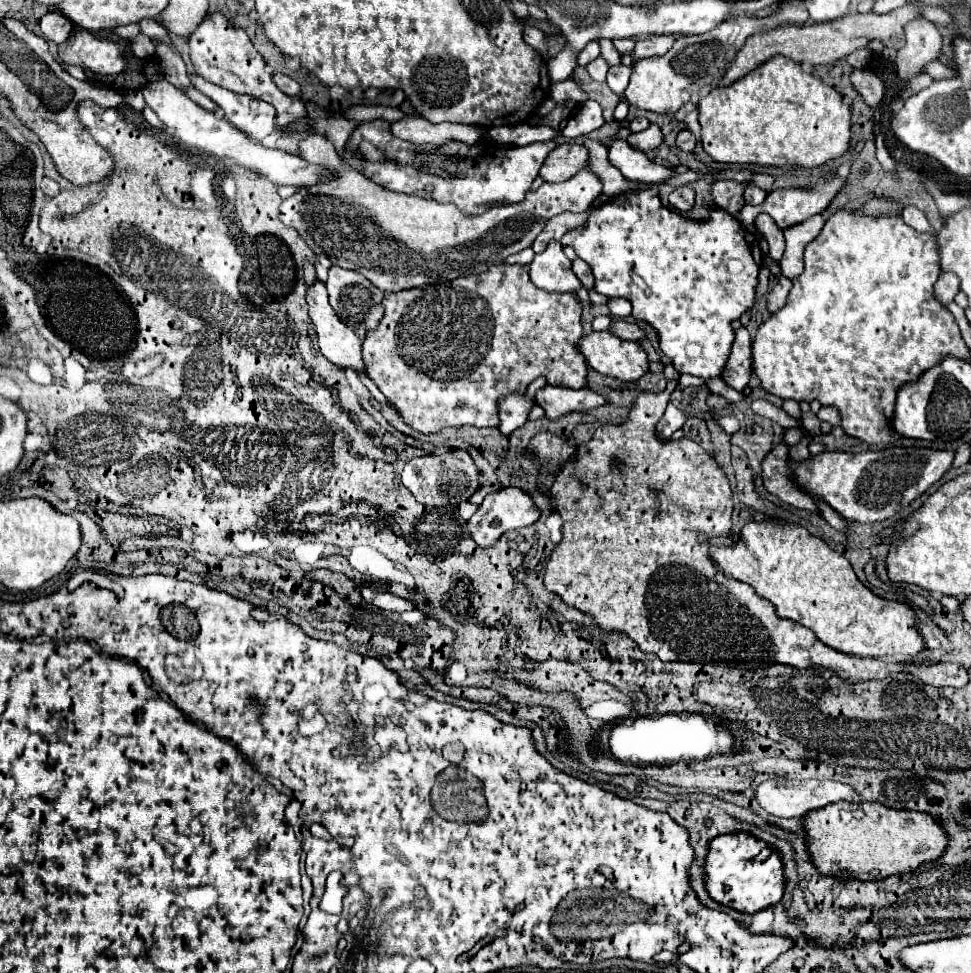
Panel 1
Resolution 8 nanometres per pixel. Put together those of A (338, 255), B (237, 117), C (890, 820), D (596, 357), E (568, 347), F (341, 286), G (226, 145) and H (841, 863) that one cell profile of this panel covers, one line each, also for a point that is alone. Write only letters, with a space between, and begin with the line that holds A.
A
B
C H
D
E
F
G

